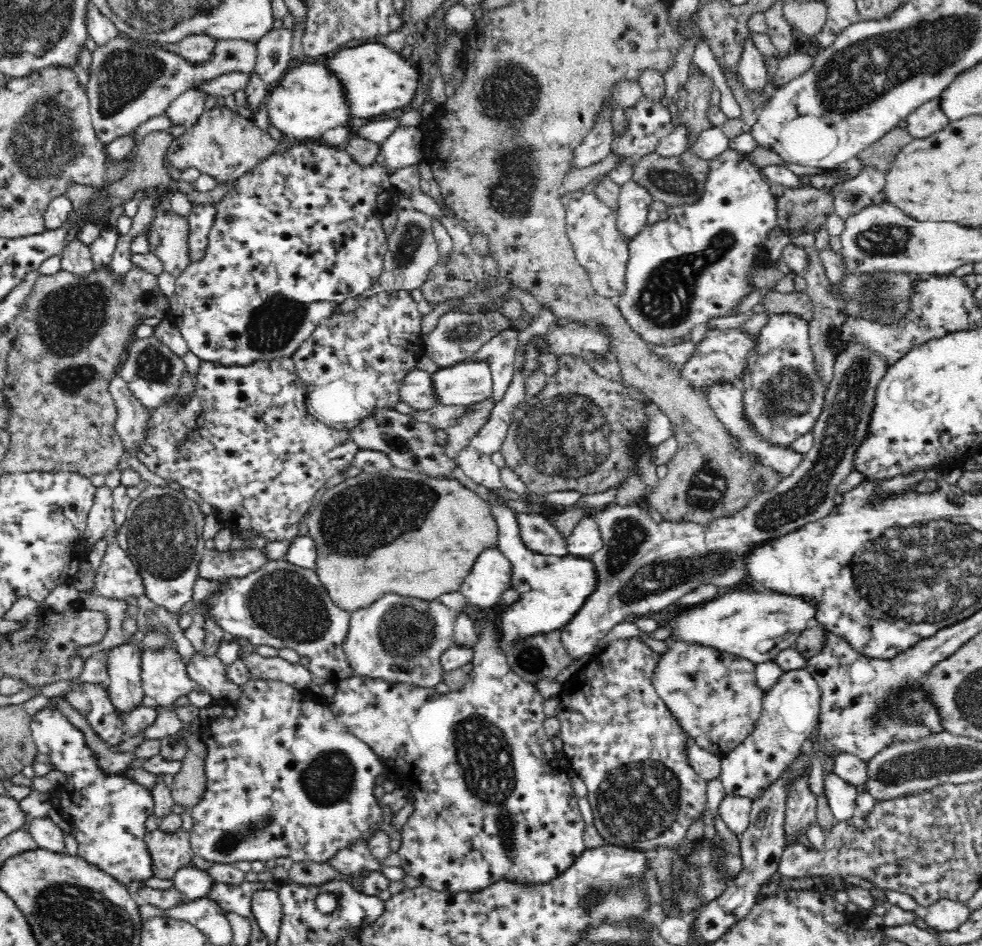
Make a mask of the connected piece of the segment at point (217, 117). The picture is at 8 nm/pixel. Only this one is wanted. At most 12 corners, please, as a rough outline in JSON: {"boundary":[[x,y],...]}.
{"boundary":[[225,105],[172,140],[166,161],[233,182],[277,142]]}

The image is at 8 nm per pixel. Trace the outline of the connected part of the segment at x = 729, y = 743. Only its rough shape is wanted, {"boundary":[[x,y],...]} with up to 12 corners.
{"boundary":[[671,640],[652,684],[722,758],[753,731],[756,663]]}

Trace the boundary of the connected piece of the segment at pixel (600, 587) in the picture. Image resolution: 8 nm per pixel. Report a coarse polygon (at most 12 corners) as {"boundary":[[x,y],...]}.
{"boundary":[[836,353],[813,447],[707,523],[644,503],[591,515],[596,582],[561,629],[572,658],[835,510],[892,365]]}

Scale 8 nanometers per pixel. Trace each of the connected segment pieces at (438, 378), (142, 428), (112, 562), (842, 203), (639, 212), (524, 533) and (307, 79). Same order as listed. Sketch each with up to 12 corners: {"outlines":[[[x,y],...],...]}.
{"outlines":[[[488,359],[432,374],[438,403],[476,405],[493,395]],[[120,375],[109,389],[115,427],[128,453],[140,452],[152,411]],[[118,544],[107,546],[95,591],[146,596],[142,576]],[[864,166],[833,196],[846,220],[884,196],[885,172]],[[630,180],[619,190],[616,230],[624,240],[647,224],[652,203]],[[516,514],[521,538],[532,551],[569,554],[552,519]],[[327,64],[291,69],[269,92],[270,124],[300,141],[352,120]]]}

